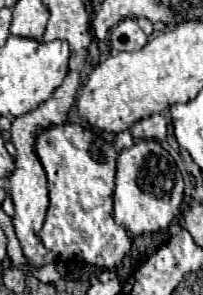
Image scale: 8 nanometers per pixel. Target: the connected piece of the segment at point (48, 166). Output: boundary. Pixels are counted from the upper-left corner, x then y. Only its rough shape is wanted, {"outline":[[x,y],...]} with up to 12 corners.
{"outline":[[78,124],[44,130],[58,262],[116,268],[132,238],[112,218],[118,152]]}

